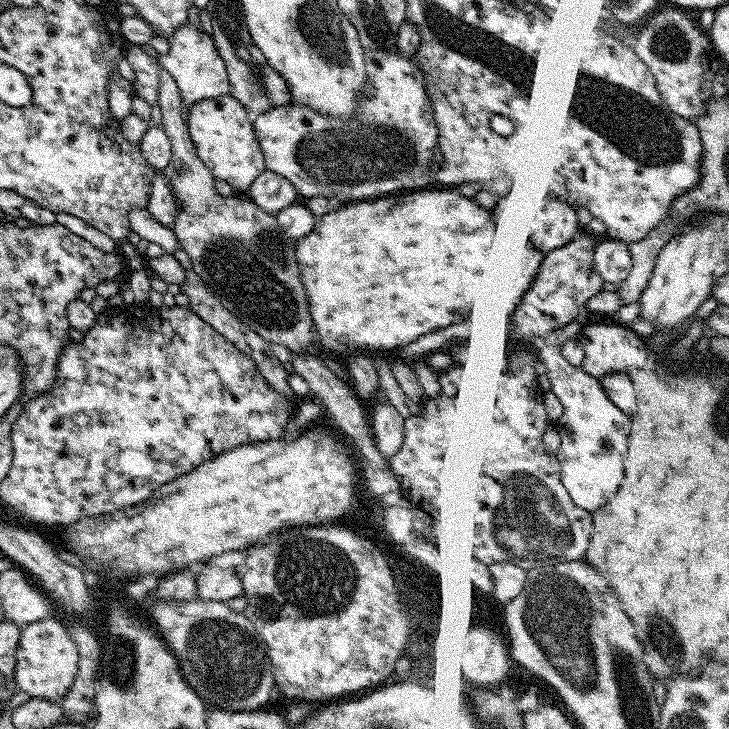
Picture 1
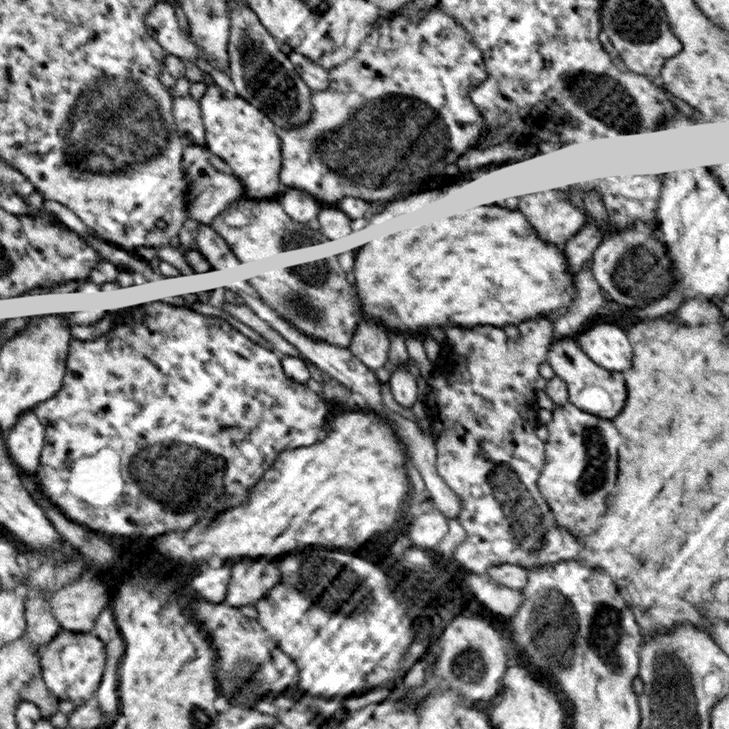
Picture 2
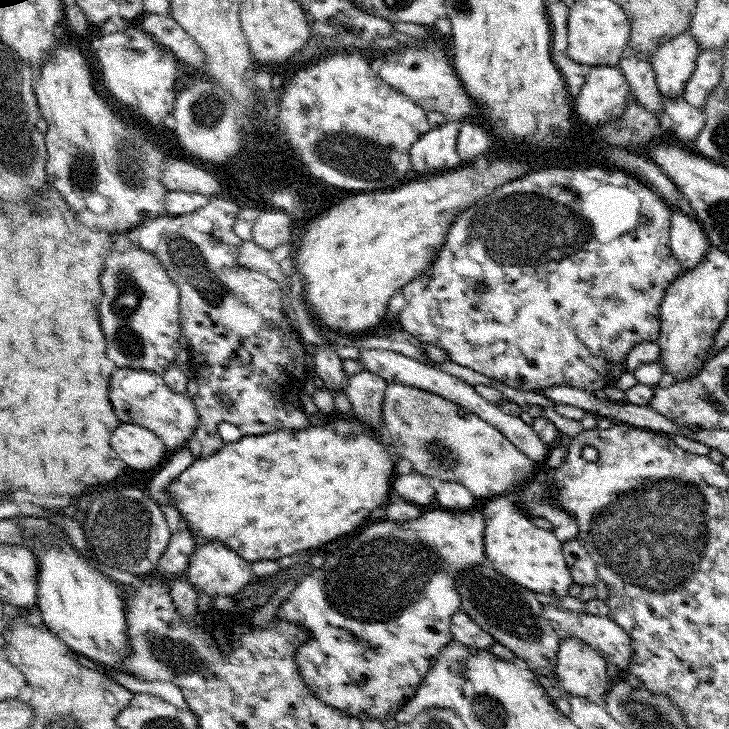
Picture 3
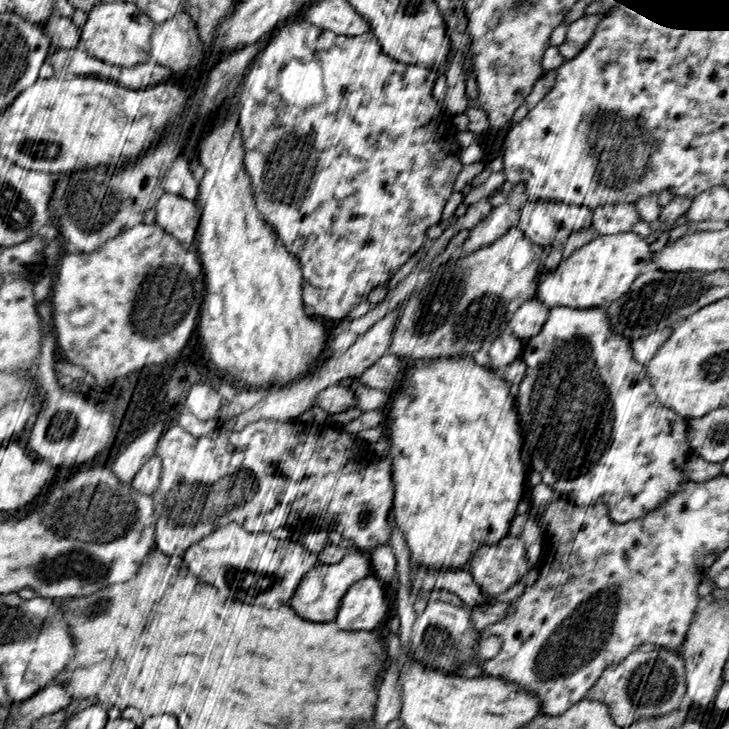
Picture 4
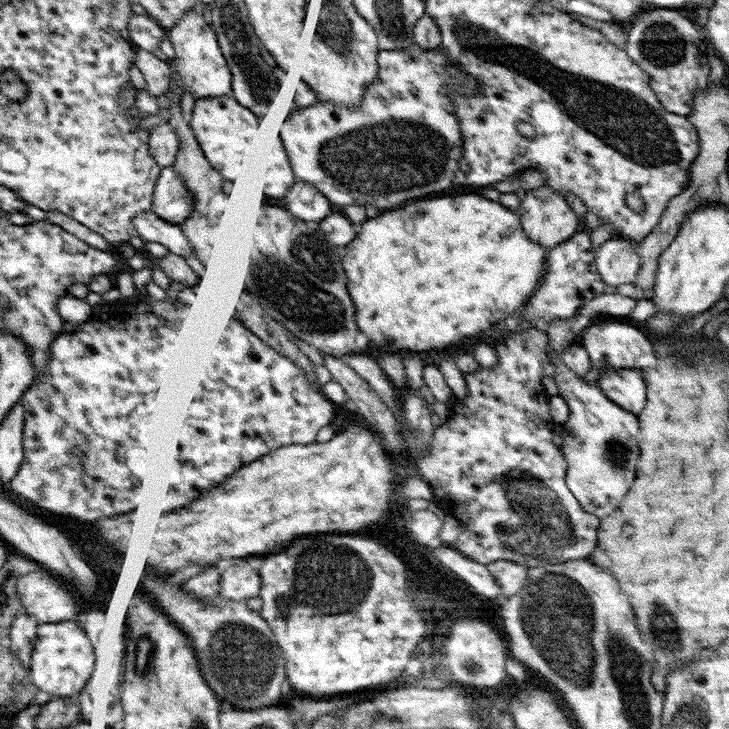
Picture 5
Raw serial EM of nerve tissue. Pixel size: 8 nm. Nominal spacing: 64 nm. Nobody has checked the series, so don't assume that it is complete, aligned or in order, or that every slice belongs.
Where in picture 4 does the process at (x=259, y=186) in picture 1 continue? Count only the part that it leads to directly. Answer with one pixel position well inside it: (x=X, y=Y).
(x=527, y=320)

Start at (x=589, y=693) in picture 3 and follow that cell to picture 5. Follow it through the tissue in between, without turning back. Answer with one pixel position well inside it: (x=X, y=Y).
(x=205, y=72)

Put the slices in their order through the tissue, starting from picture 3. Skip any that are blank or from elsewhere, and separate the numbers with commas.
3, 2, 4, 5, 1

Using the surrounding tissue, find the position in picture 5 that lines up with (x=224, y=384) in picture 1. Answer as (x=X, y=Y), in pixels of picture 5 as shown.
(x=261, y=392)

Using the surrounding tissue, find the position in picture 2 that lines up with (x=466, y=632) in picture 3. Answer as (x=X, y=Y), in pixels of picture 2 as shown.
(x=317, y=71)

